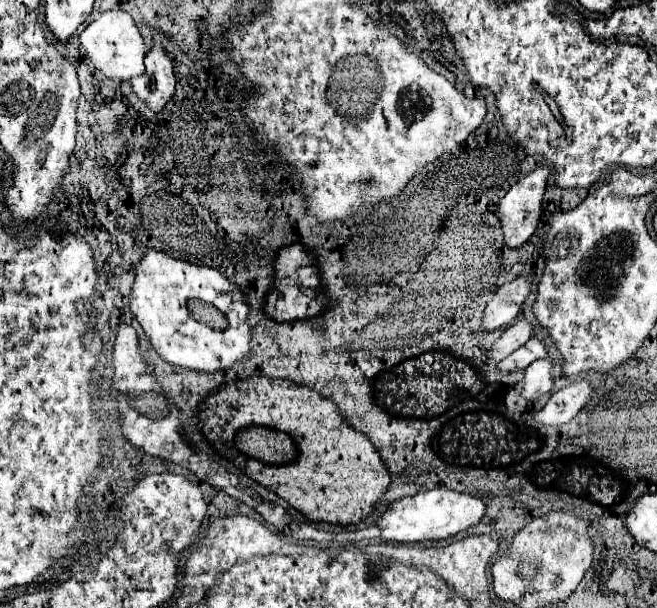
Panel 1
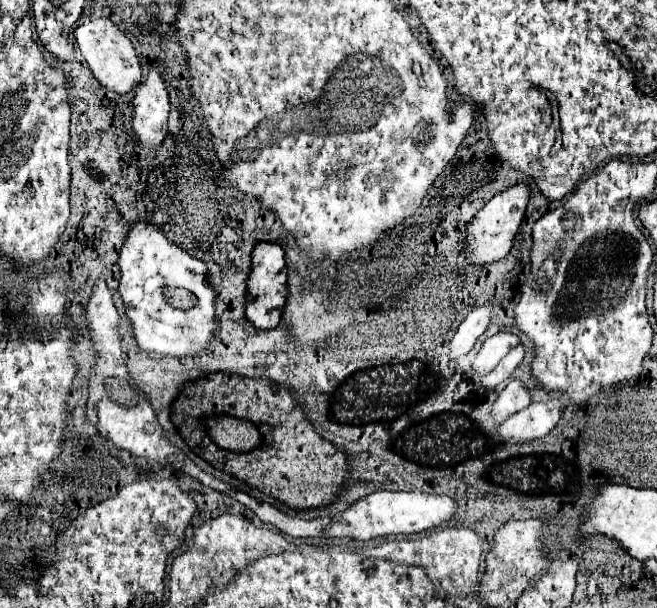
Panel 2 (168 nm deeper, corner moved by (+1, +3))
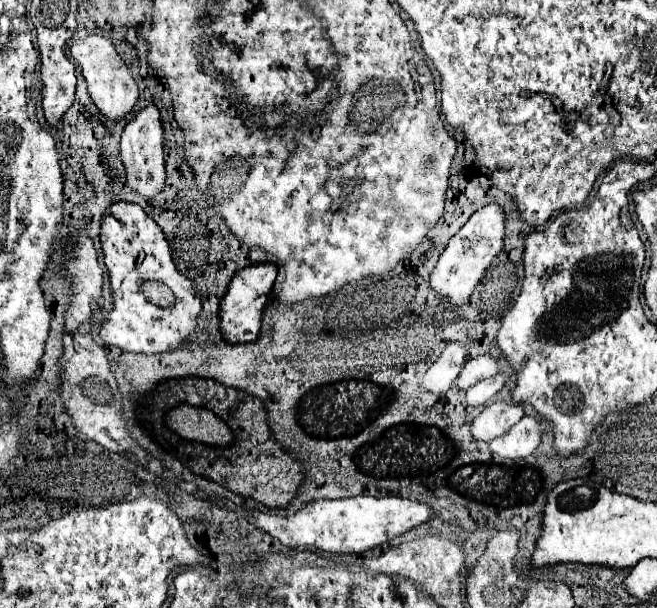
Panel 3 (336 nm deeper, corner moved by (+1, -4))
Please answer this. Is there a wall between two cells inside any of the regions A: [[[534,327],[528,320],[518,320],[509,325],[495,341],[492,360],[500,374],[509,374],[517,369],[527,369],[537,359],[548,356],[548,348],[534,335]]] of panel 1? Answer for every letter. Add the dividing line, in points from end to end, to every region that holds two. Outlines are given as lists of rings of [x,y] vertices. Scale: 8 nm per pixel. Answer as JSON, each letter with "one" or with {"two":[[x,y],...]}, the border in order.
{"A":{"two":[[533,336],[514,350],[496,364]]}}

